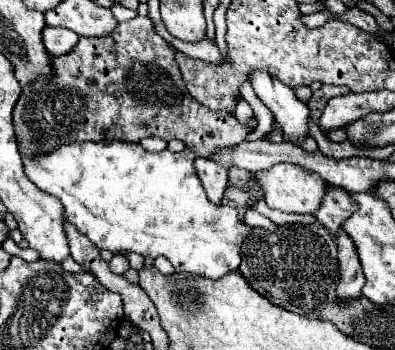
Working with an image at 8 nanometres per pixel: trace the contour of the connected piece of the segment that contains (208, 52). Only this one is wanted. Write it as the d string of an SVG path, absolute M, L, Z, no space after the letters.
M162 23L154 24L154 29L168 43L192 58L214 64L219 64L223 60L216 41L207 36L197 43L188 43L171 36Z

